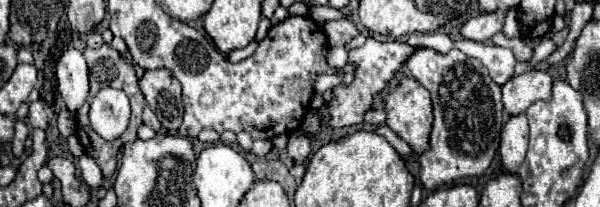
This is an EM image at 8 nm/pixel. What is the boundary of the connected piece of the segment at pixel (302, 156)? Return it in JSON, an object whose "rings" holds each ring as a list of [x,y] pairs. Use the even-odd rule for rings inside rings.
{"rings":[[[301,127],[289,133],[287,153],[289,153],[289,157],[291,157],[295,163],[303,163],[303,161],[309,157],[309,153],[311,153],[311,143],[309,143],[309,139],[305,137],[305,133],[301,131]]]}

